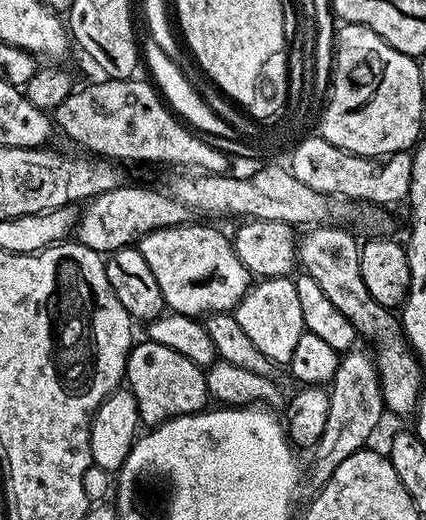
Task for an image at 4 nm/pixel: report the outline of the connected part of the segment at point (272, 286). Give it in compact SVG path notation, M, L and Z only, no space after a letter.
M267 276L251 283L232 314L264 358L276 366L289 365L300 334L306 331L304 314L300 311L300 297L290 276Z

